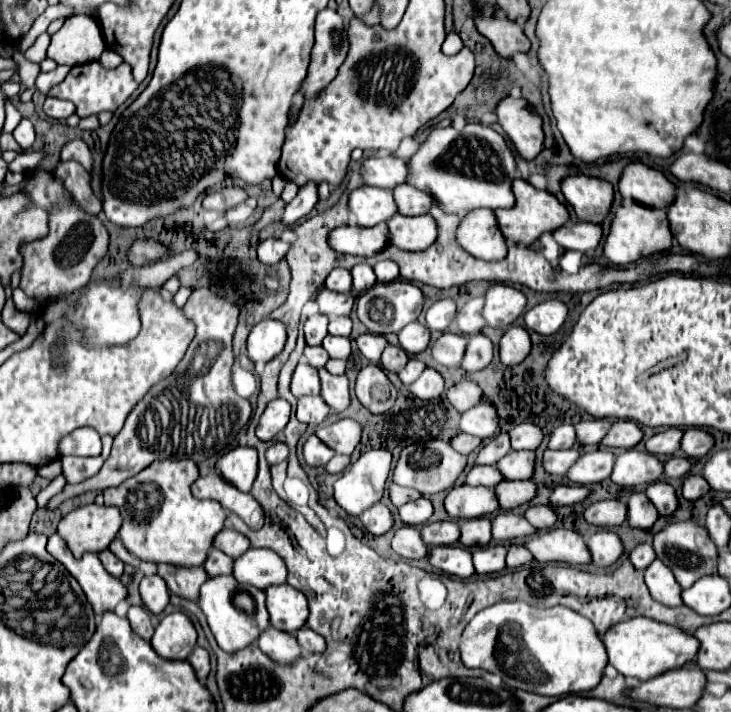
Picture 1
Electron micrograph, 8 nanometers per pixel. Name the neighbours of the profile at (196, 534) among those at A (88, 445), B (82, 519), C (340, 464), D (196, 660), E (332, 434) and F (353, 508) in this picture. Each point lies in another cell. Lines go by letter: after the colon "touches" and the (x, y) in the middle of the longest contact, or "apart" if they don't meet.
A: apart
B: touches (120, 513)
C: apart
D: apart
E: apart
F: apart

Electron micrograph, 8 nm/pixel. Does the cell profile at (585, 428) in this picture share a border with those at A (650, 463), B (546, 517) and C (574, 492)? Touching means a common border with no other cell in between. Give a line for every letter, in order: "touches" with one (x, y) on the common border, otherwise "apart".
A: apart
B: apart
C: apart

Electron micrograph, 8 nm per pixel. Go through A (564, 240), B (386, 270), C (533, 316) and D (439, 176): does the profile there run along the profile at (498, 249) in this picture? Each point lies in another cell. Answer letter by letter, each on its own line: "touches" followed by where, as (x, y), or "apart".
A: apart
B: apart
C: apart
D: touches (476, 208)

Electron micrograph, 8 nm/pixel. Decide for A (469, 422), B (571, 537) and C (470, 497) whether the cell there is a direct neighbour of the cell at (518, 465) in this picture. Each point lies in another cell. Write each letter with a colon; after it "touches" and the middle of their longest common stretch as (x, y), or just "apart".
A: apart
B: apart
C: apart

